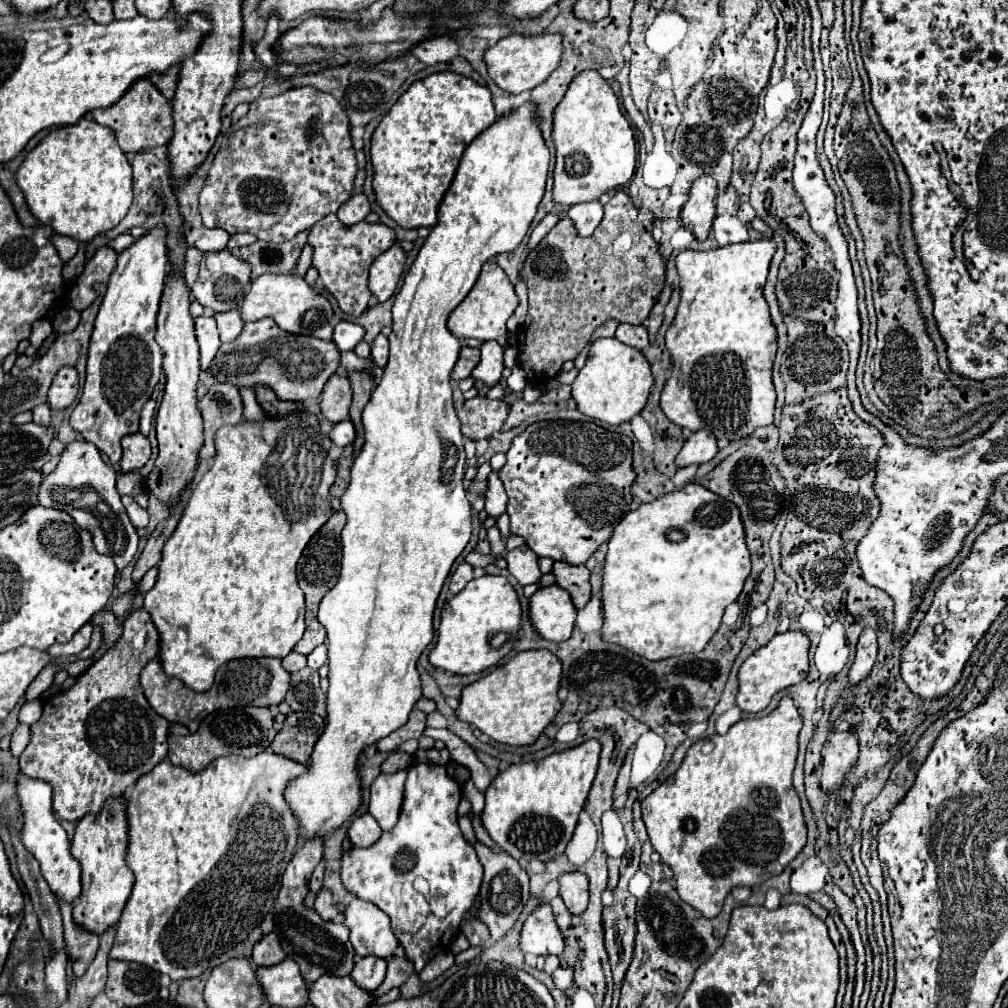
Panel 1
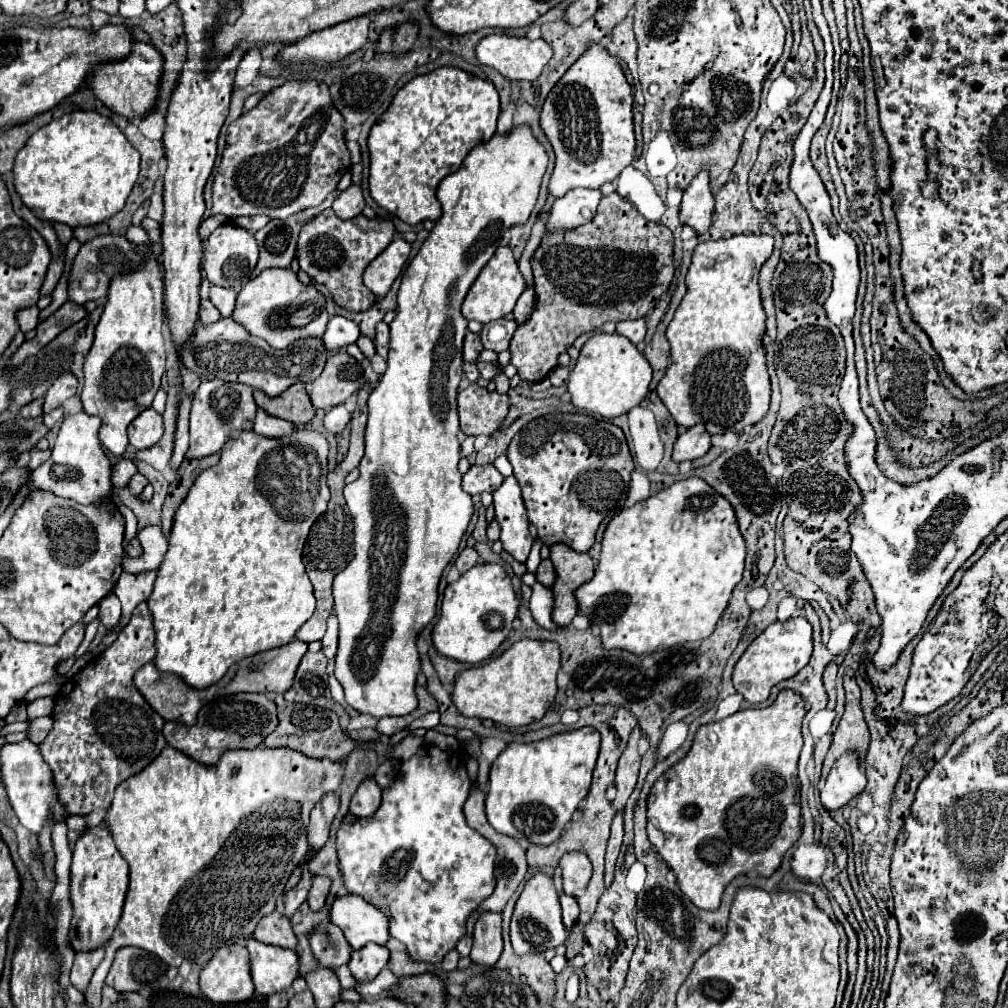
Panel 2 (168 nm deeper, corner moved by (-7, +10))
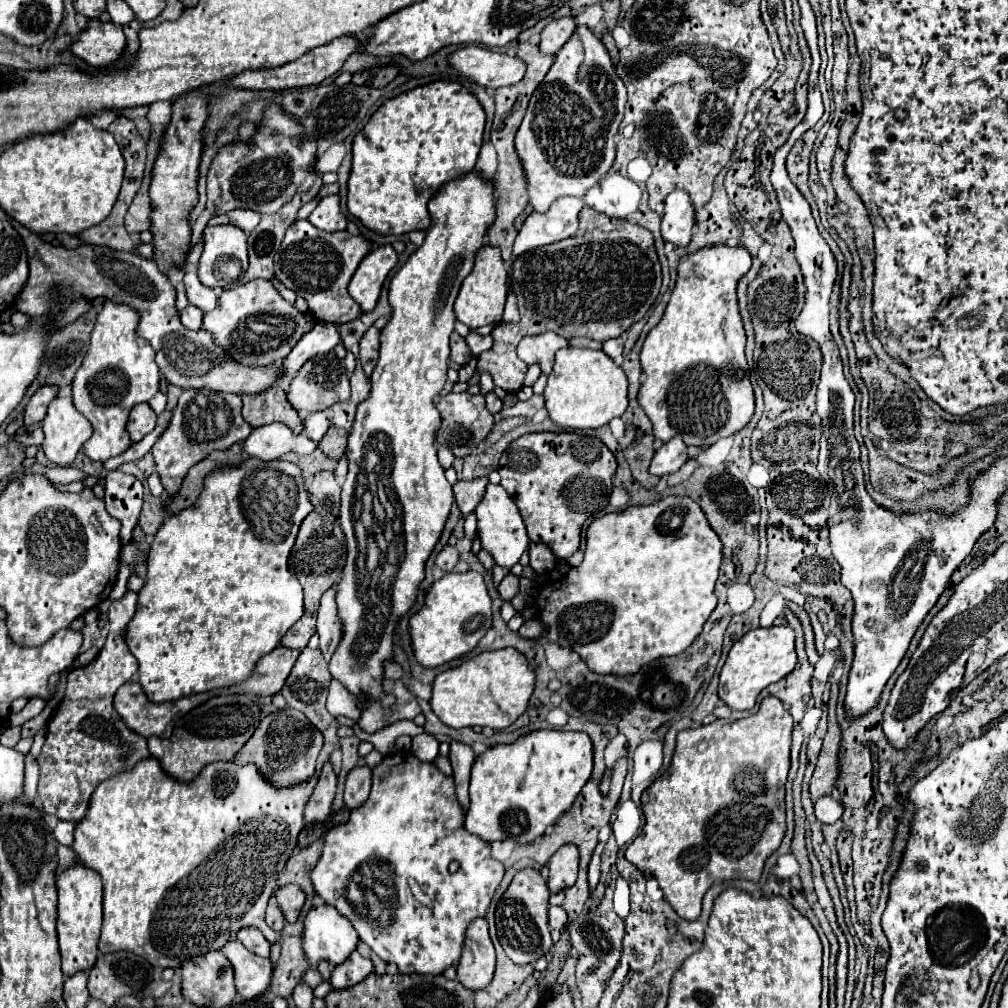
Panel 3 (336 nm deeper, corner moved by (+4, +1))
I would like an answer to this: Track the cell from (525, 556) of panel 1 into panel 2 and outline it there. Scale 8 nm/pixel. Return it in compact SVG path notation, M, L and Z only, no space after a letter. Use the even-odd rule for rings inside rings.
M507 477L497 491L493 491L495 519L501 525L503 549L519 563L525 563L533 545L529 533L529 519L521 499L521 489L517 479Z

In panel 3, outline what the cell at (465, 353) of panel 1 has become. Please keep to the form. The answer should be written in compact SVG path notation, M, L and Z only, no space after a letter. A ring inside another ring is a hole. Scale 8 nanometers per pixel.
M452 332L452 336L450 336L450 358L454 362L458 362L460 366L470 360L470 348L458 332Z

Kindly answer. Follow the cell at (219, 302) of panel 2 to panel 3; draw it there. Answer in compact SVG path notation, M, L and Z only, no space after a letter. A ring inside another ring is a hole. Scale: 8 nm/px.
M190 270L184 274L184 290L188 296L188 302L198 306L202 312L210 312L216 306L216 292L214 288L208 288L204 284L200 284L196 270Z

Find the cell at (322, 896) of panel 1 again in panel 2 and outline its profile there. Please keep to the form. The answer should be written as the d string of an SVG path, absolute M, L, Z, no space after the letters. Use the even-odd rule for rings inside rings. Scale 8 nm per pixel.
M317 875L313 879L313 887L311 887L309 899L307 899L307 903L309 903L309 907L313 911L321 911L323 909L325 901L327 901L327 895L329 895L329 889L331 889L331 879L329 877Z

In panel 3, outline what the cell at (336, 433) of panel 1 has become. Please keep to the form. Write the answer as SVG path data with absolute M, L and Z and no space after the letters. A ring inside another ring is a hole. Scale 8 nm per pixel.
M314 412L304 418L304 434L314 442L320 442L320 438L326 434L328 428L330 428L330 422L324 412Z

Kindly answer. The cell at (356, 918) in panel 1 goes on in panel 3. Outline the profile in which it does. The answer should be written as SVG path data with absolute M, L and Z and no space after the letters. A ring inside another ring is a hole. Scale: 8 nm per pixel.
M316 906L308 912L302 932L306 962L316 968L322 960L332 966L342 964L356 950L358 934L352 924L332 906Z

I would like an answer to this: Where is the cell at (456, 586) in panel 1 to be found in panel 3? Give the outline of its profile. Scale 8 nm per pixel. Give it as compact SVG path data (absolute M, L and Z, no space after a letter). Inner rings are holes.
M444 546L440 552L438 552L438 556L436 556L436 566L438 568L442 568L444 572L452 572L454 570L454 566L456 566L456 562L458 562L458 550L456 550L456 546Z

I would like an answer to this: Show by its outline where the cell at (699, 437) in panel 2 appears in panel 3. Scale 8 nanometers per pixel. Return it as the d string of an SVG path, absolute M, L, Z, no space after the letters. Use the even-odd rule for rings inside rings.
M672 438L668 440L660 450L656 450L652 462L650 462L650 474L654 476L666 476L676 472L678 468L682 468L682 464L688 460L688 452L686 452L686 444L682 442L682 438Z

